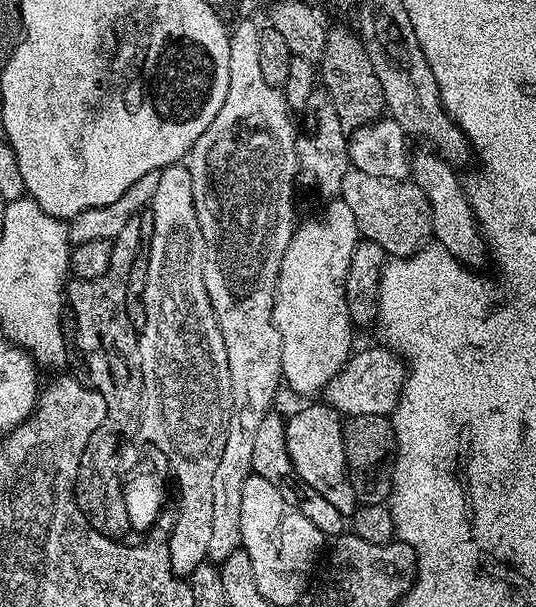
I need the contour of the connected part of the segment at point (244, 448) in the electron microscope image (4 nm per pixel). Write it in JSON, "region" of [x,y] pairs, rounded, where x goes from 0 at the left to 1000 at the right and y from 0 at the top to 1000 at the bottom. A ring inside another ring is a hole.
{"region":[[[451,33],[444,41],[435,41],[429,53],[429,74],[425,76],[425,157],[418,160],[418,175],[403,186],[403,194],[396,194],[396,208],[366,227],[366,234],[356,241],[351,262],[345,265],[345,277],[356,287],[358,320],[364,326],[366,359],[373,366],[373,379],[381,386],[381,471],[388,478],[388,491],[396,498],[396,511],[403,517],[403,530],[410,537],[410,550],[418,550],[418,577],[425,577],[425,616],[429,618],[429,641],[433,643],[433,675],[429,677],[429,694],[425,695],[425,722],[418,722],[418,748],[410,753],[410,768],[403,768],[403,781],[396,792],[396,873],[388,900],[386,924],[396,929],[414,931],[418,919],[433,913],[440,904],[450,903],[451,888],[448,886],[448,839],[455,794],[470,783],[474,769],[470,768],[470,741],[474,740],[479,712],[485,710],[485,695],[513,671],[511,651],[519,646],[519,638],[528,638],[526,624],[526,572],[522,570],[522,550],[519,539],[511,535],[511,502],[515,499],[515,483],[521,479],[522,466],[522,432],[530,425],[530,412],[537,410],[537,402],[552,374],[549,362],[549,310],[556,295],[554,250],[550,241],[552,214],[549,214],[549,198],[545,183],[534,171],[528,158],[528,147],[500,142],[496,130],[491,130],[491,119],[483,110],[483,77],[489,46],[474,41],[466,33]]]}

